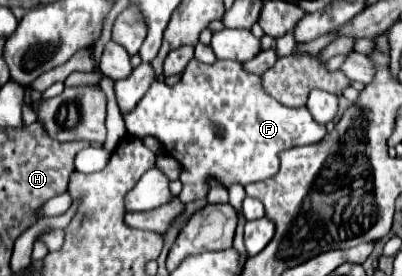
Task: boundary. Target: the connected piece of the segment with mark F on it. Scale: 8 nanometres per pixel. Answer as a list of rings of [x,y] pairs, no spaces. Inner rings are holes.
[[[193,58],[185,67],[179,83],[169,87],[163,81],[153,81],[143,99],[129,113],[125,113],[123,119],[129,135],[141,139],[147,135],[157,137],[163,143],[165,153],[175,157],[183,165],[183,191],[179,195],[183,203],[205,197],[209,177],[215,177],[225,187],[229,187],[231,183],[247,185],[253,181],[263,181],[277,173],[277,155],[281,151],[297,145],[317,143],[327,133],[325,125],[317,123],[305,107],[285,107],[279,105],[275,99],[267,97],[261,89],[261,77],[247,73],[243,63],[239,61],[215,61],[213,65],[205,65]]]

